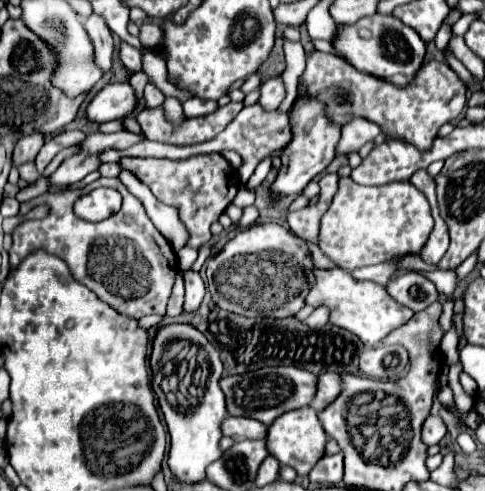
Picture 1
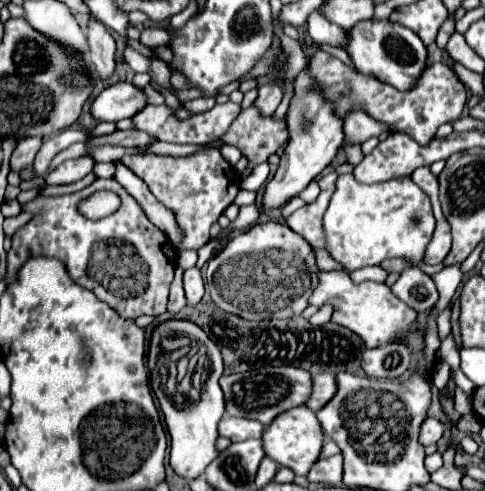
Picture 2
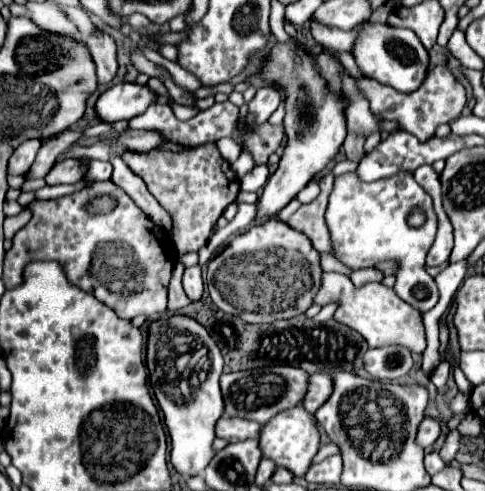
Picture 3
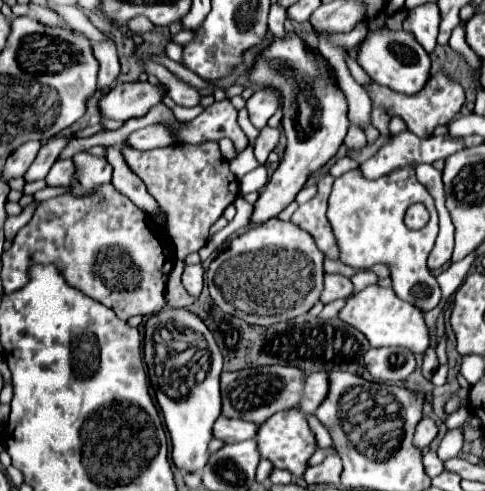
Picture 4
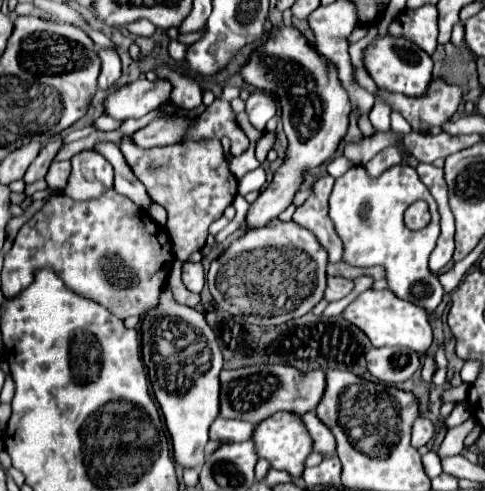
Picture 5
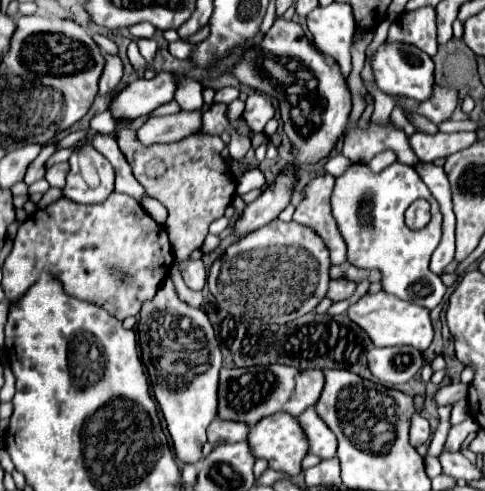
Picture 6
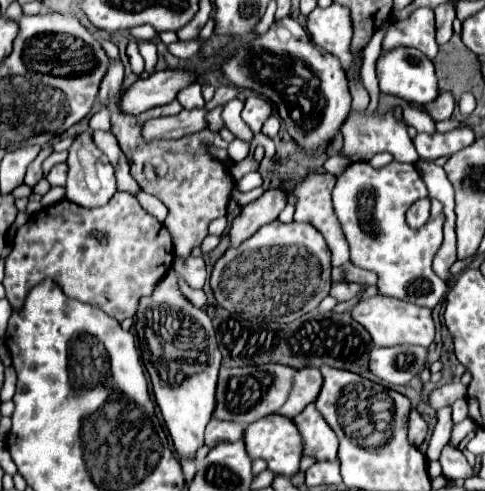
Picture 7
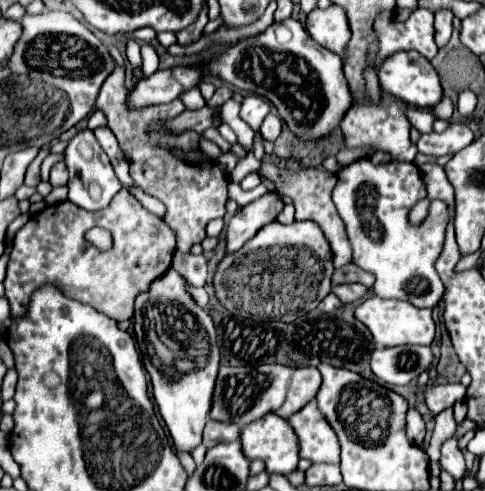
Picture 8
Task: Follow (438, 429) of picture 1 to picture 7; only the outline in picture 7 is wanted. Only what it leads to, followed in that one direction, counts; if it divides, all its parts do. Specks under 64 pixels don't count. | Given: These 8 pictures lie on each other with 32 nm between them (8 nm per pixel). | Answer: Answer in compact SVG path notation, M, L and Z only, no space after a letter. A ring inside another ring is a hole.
M412 410L410 416L408 416L408 440L412 446L420 446L426 438L426 432L428 432L428 424L424 422L424 418Z

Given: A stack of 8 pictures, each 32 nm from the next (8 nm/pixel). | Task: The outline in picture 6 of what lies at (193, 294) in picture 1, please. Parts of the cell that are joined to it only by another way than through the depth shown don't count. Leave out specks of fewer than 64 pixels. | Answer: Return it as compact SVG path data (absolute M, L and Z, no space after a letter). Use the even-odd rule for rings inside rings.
M188 258L184 262L176 260L176 264L178 264L178 270L180 270L184 282L188 284L188 288L192 288L192 290L202 290L204 288L204 284L206 284L206 268L204 268L202 260Z

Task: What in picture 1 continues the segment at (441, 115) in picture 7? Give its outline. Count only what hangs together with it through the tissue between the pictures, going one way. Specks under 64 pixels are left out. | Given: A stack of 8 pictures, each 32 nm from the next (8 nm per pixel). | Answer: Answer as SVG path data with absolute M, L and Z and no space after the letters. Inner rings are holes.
M318 50L308 56L300 92L322 100L330 118L340 124L346 124L354 116L364 116L380 124L388 138L404 138L420 150L428 150L438 134L438 128L446 122L456 122L466 106L466 86L444 62L424 64L408 88L396 88L394 84L358 72L338 56Z

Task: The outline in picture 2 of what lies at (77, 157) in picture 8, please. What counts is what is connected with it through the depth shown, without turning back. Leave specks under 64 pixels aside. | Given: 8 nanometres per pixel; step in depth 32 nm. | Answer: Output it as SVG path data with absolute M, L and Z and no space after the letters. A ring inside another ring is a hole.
M96 162L94 164L94 170L92 170L94 174L96 174L96 178L112 178L114 176L114 164L112 162Z

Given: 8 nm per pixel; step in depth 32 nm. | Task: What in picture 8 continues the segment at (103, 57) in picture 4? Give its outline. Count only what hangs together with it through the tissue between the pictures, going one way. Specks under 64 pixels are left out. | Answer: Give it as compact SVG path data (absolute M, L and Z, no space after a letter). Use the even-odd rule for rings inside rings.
M116 66L116 72L108 76L108 80L102 84L102 90L96 100L96 108L106 114L110 130L116 134L122 152L126 154L130 162L130 176L138 188L142 188L146 194L158 198L166 206L166 224L176 230L178 234L178 250L188 252L194 242L202 242L206 238L206 224L214 218L222 218L226 214L226 176L220 172L220 168L212 168L212 162L206 164L190 164L174 158L166 148L178 146L184 150L198 148L198 140L205 139L216 142L220 148L230 148L230 144L222 138L218 129L209 128L202 134L196 132L182 132L182 134L164 133L162 128L159 132L148 132L148 126L154 122L166 122L176 116L180 116L186 106L180 98L172 100L170 104L156 104L148 108L130 108L128 96L130 88L124 84L124 70Z

